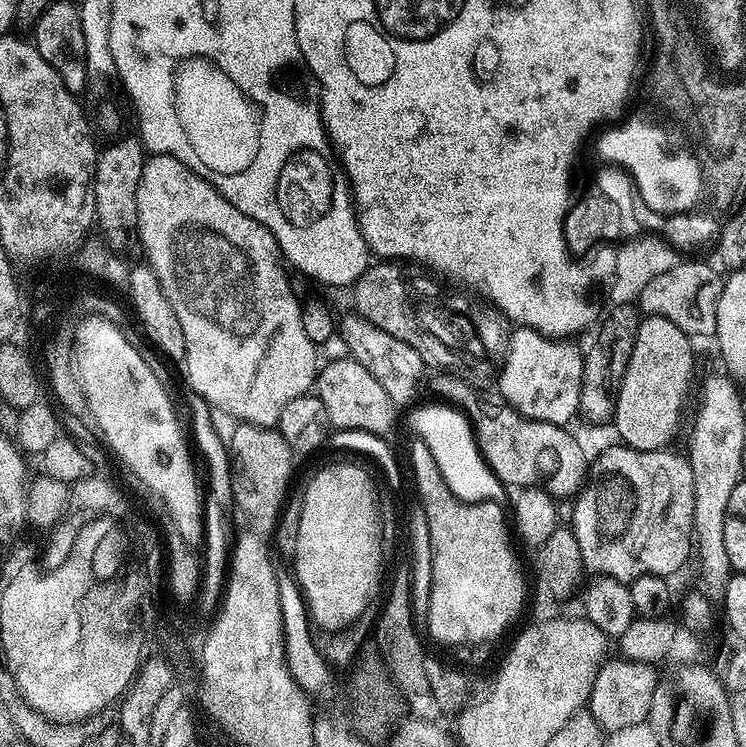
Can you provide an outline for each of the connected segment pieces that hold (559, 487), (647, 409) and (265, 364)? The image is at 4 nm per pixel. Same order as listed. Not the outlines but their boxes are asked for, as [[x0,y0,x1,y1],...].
[[426,370,590,498],[615,316,692,452],[138,154,318,428]]

